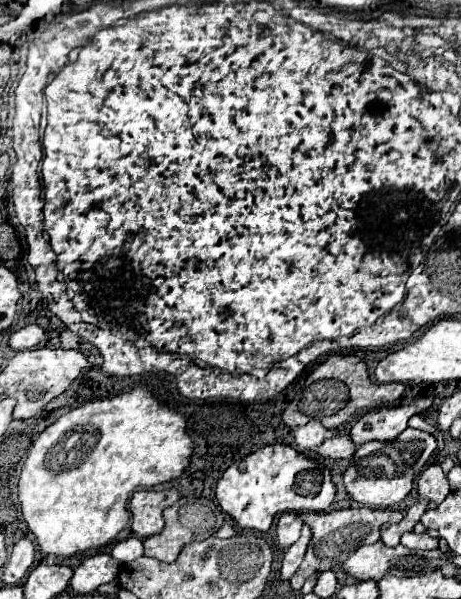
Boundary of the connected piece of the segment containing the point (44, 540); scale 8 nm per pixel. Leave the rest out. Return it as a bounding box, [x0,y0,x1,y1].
[18,386,194,556]

